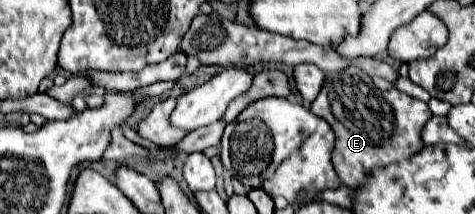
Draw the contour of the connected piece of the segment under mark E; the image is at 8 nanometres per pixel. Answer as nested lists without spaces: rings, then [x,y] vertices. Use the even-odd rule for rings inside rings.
[[[358,67],[326,73],[320,95],[312,101],[310,111],[326,119],[334,131],[336,141],[332,165],[340,181],[348,187],[358,187],[374,167],[410,159],[416,151],[420,151],[424,147],[420,141],[420,131],[432,117],[424,101],[408,97],[396,87],[390,91],[380,91],[372,83],[372,77]]]

